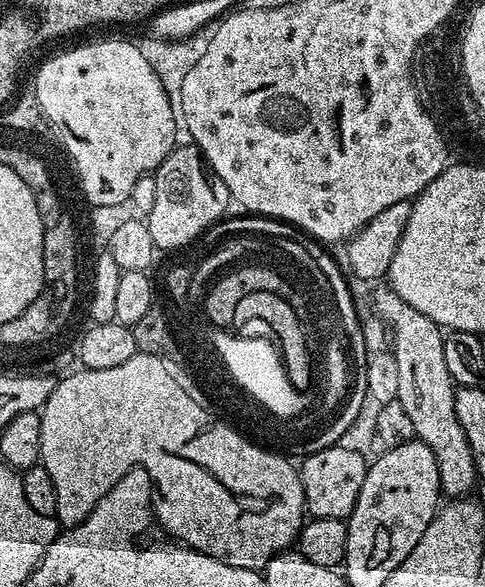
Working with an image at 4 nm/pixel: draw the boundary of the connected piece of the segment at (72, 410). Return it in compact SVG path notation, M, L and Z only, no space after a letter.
M136 356L129 358L129 362L121 362L121 366L112 366L110 370L93 370L83 368L72 376L67 376L56 383L55 388L49 394L49 398L39 412L41 418L41 450L39 451L41 463L45 470L49 470L49 478L53 478L53 486L57 489L57 510L54 519L63 523L64 529L75 528L86 516L91 513L93 506L105 498L109 490L113 490L115 483L125 475L130 468L142 468L144 472L153 474L153 516L165 531L171 535L172 541L186 544L187 547L205 554L209 558L217 558L217 562L225 562L225 566L237 566L241 570L260 571L271 561L278 552L286 552L298 541L299 532L305 523L305 494L301 486L298 467L288 461L286 455L275 458L275 450L261 452L258 446L252 448L234 437L234 432L229 432L222 424L210 420L203 415L196 404L191 403L187 396L183 395L179 387L176 387L168 375L164 373L162 364L157 360L138 359Z

